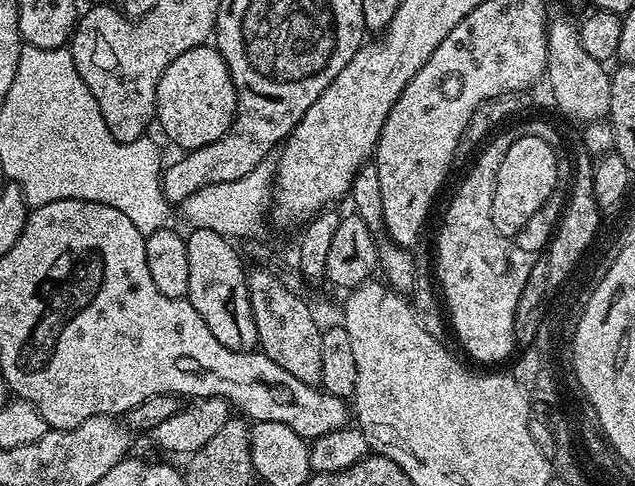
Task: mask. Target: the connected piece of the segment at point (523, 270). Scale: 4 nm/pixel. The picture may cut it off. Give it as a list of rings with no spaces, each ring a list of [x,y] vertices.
[[[490,139],[483,155],[475,162],[471,175],[459,186],[447,215],[443,218],[443,227],[439,230],[439,278],[443,281],[443,298],[447,301],[447,310],[451,313],[451,326],[463,345],[463,350],[479,362],[503,362],[511,353],[516,353],[515,313],[521,300],[521,292],[531,275],[531,269],[537,261],[536,255],[525,252],[508,235],[497,232],[493,224],[491,209],[495,181],[501,160],[509,150],[507,142]]]

